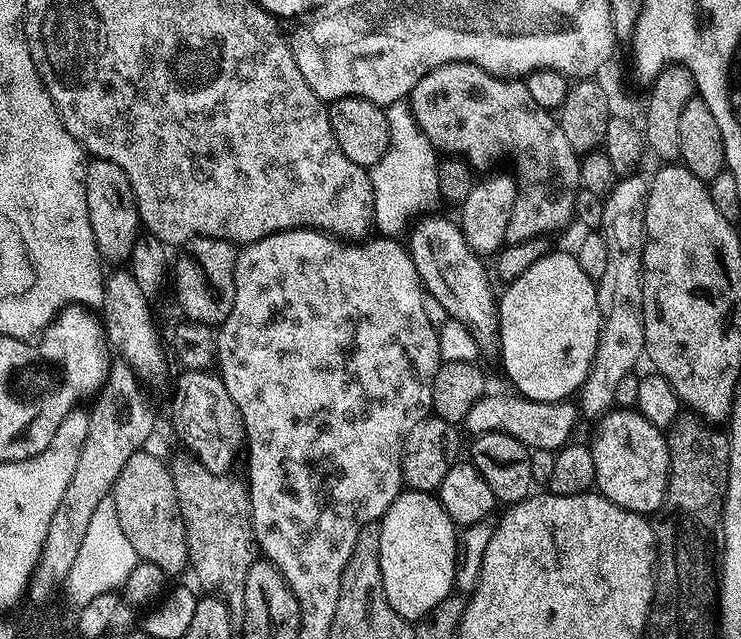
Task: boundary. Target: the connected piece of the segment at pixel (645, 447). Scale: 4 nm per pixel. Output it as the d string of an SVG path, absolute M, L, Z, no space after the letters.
M622 407L605 412L595 428L590 447L594 454L595 487L600 495L631 512L655 514L662 506L668 489L668 441L665 433L646 422L646 418L639 412Z

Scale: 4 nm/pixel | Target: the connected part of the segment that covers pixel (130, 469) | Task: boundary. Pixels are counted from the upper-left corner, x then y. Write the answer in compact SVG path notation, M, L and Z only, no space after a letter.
M148 451L130 454L126 466L122 466L122 474L118 474L114 482L110 499L118 510L118 522L122 530L126 530L126 538L130 538L130 546L134 546L137 557L148 560L163 572L175 574L189 567L186 530L171 467Z

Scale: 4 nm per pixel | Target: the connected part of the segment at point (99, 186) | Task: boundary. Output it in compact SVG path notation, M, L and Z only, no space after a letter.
M92 158L87 161L84 169L84 181L86 182L86 210L90 214L90 226L94 230L97 250L105 261L127 261L134 250L137 236L142 232L130 178L126 178L122 166L114 166L114 162L109 160Z

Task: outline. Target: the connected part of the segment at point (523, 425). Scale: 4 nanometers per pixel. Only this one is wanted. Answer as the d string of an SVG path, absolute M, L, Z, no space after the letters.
M486 394L466 414L463 427L472 431L473 437L487 432L505 432L510 438L518 438L528 449L541 448L555 453L573 439L572 431L578 421L578 408L572 402L534 402L525 396L492 396Z

